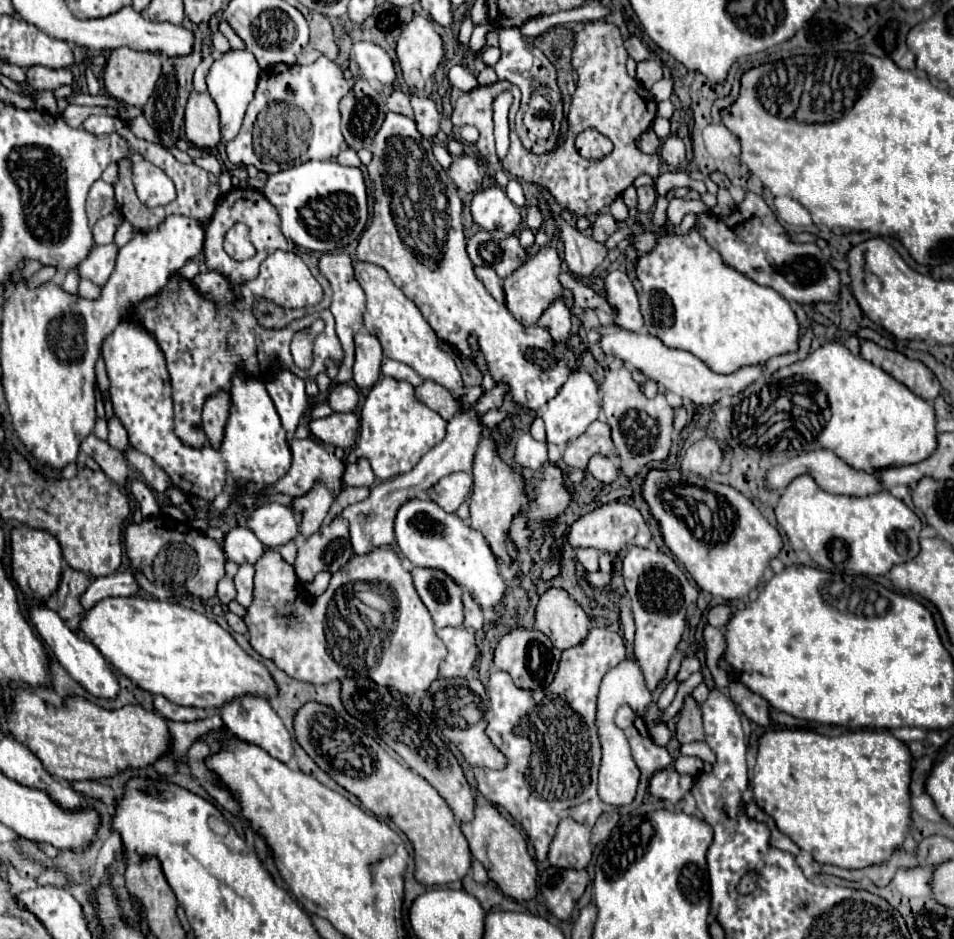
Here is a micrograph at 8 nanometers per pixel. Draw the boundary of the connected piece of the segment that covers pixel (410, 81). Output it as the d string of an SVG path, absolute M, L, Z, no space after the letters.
M413 17L413 21L405 27L397 41L397 57L403 69L403 77L409 87L423 89L425 81L431 79L439 67L439 63L445 59L445 49L443 49L443 39L441 35L433 29L431 21L425 17Z

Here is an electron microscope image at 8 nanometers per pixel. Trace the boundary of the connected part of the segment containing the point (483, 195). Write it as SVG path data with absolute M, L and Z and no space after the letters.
M499 187L479 191L471 201L471 215L487 231L501 229L503 233L515 233L521 223L519 207Z

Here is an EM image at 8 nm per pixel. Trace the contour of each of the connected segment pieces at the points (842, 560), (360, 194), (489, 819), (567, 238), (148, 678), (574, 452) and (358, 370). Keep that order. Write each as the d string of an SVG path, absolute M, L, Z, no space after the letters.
M799 475L785 487L775 515L791 547L795 551L807 551L811 559L827 571L885 575L893 565L907 563L919 553L921 519L889 491L869 497L831 495L819 489L811 475Z
M307 161L303 165L279 171L267 179L263 195L279 211L283 235L287 239L291 237L291 241L303 249L321 251L321 253L343 251L349 243L357 241L357 237L361 235L361 231L365 229L365 223L367 223L369 211L367 211L367 193L365 193L361 169L345 167L335 161Z
M487 803L483 807L477 807L475 819L461 823L461 831L469 843L471 855L483 863L489 879L495 881L507 897L513 897L517 901L529 901L537 897L537 865L527 851L527 843L523 835L505 817L501 817L493 805Z
M555 217L555 223L563 233L561 239L565 243L565 263L569 265L569 271L585 281L595 271L595 267L605 259L607 247L603 243L593 241L591 237L581 235L561 217Z
M107 597L83 613L79 627L81 633L101 651L101 655L133 685L153 695L163 695L177 705L217 709L225 701L243 693L269 697L277 691L267 667L249 657L221 625L177 603L157 601L151 597Z
M593 421L589 425L589 429L577 437L573 443L569 443L565 447L565 463L571 467L579 467L585 469L587 461L593 455L601 455L601 457L617 457L615 453L615 445L611 441L611 427L607 425L607 421Z
M371 333L355 335L355 365L353 365L353 381L359 389L369 389L381 375L381 359L383 347L379 339Z

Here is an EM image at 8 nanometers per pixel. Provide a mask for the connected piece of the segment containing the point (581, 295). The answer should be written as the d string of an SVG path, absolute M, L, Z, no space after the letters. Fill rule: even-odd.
M563 271L559 275L559 283L573 293L573 309L571 309L571 313L575 317L579 317L579 313L583 313L583 309L603 309L603 311L607 311L611 315L609 303L603 297L599 297L589 285L585 285L577 277L573 277L569 271Z

